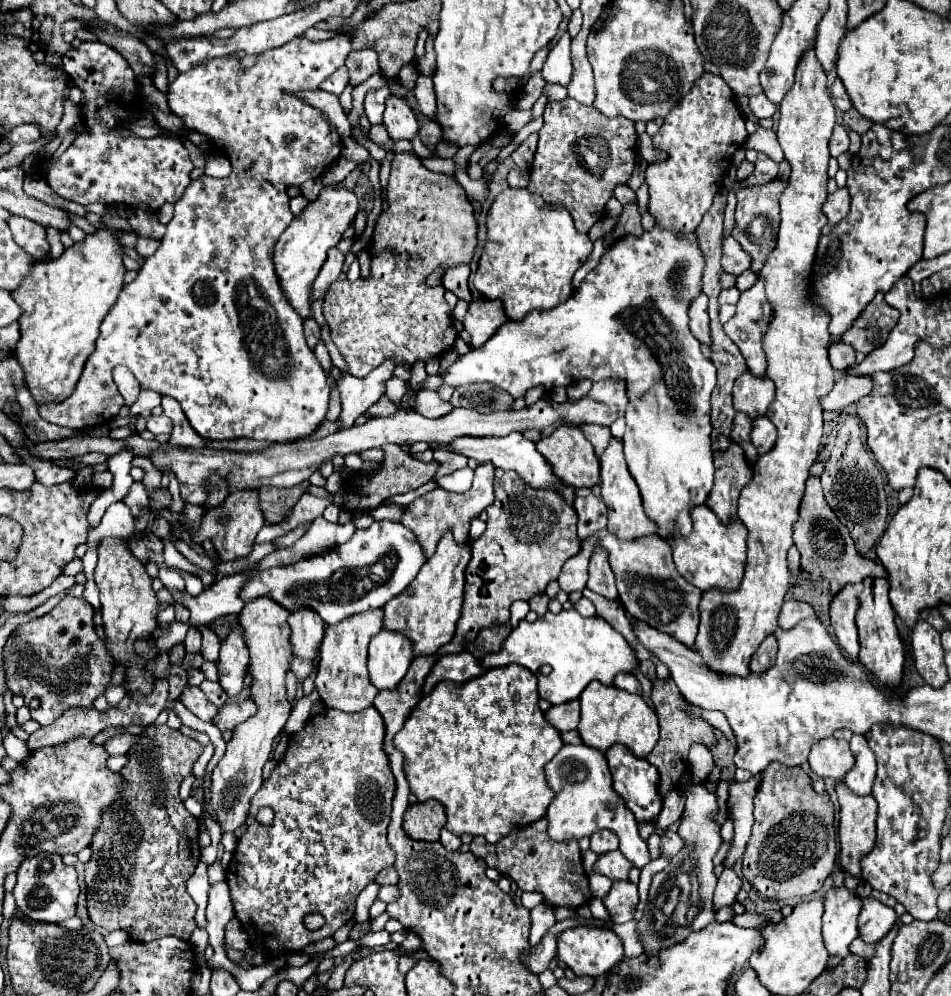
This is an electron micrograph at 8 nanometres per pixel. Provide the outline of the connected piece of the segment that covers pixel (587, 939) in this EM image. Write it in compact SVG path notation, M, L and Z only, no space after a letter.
M579 926L559 936L557 958L577 976L599 976L623 958L623 944L611 930Z

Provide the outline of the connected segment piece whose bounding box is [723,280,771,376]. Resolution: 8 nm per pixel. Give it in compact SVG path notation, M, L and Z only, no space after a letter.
M759 280L755 286L741 292L735 316L727 324L723 324L725 334L739 346L747 368L757 376L765 376L767 366L761 348L761 338L765 334L767 322L771 322L771 308L763 282Z

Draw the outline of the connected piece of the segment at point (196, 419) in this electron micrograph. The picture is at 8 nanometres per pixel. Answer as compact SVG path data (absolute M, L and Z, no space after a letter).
M297 36L291 42L287 42L279 48L271 48L271 50L263 52L253 68L243 70L241 60L231 56L231 54L229 56L217 56L217 58L211 58L207 64L199 64L193 70L189 70L185 74L179 74L169 84L167 98L169 98L169 108L173 110L173 114L177 114L187 128L211 138L213 144L219 150L223 150L225 156L231 160L233 170L227 178L199 176L199 178L191 180L191 184L183 192L183 198L179 198L179 202L175 202L175 214L173 214L173 220L167 224L167 232L161 238L159 250L145 260L145 264L139 270L139 276L131 284L125 284L125 288L119 294L117 304L111 308L111 312L103 320L101 334L99 334L99 348L85 362L85 368L83 368L83 374L81 374L81 380L79 380L75 392L63 402L39 404L39 414L41 414L43 420L55 422L57 426L65 426L65 428L71 428L71 430L101 426L101 424L107 424L109 420L113 420L119 414L119 410L123 408L125 402L123 402L121 392L113 384L111 372L117 364L123 364L133 372L133 376L137 378L137 382L141 384L143 390L153 390L161 396L175 398L181 404L181 408L183 408L185 416L189 418L191 426L197 430L197 434L203 436L203 438L209 438L209 440L255 438L255 440L289 442L289 440L299 440L299 438L309 436L323 422L327 406L329 406L329 386L327 386L327 380L325 380L325 372L323 372L321 364L317 362L313 350L305 342L303 318L299 318L297 310L287 302L287 296L281 288L279 276L275 274L273 250L275 250L275 244L277 244L279 236L285 232L285 228L293 220L293 214L289 210L289 200L287 200L287 188L293 186L293 184L303 184L305 180L311 180L311 178L319 178L325 172L325 168L331 166L341 156L341 134L337 132L337 126L329 120L329 116L321 108L303 102L301 98L295 96L295 92L319 90L319 84L325 82L329 78L329 74L333 74L339 66L345 64L345 58L347 58L349 52L351 52L351 44L345 36L335 36L331 40L321 40L321 42L311 42L305 36Z

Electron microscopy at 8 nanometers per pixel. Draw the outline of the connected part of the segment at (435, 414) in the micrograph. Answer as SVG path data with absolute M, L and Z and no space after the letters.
M421 390L415 398L415 412L419 412L425 418L439 418L441 414L447 414L451 408L453 406L449 402L443 402L433 390Z

